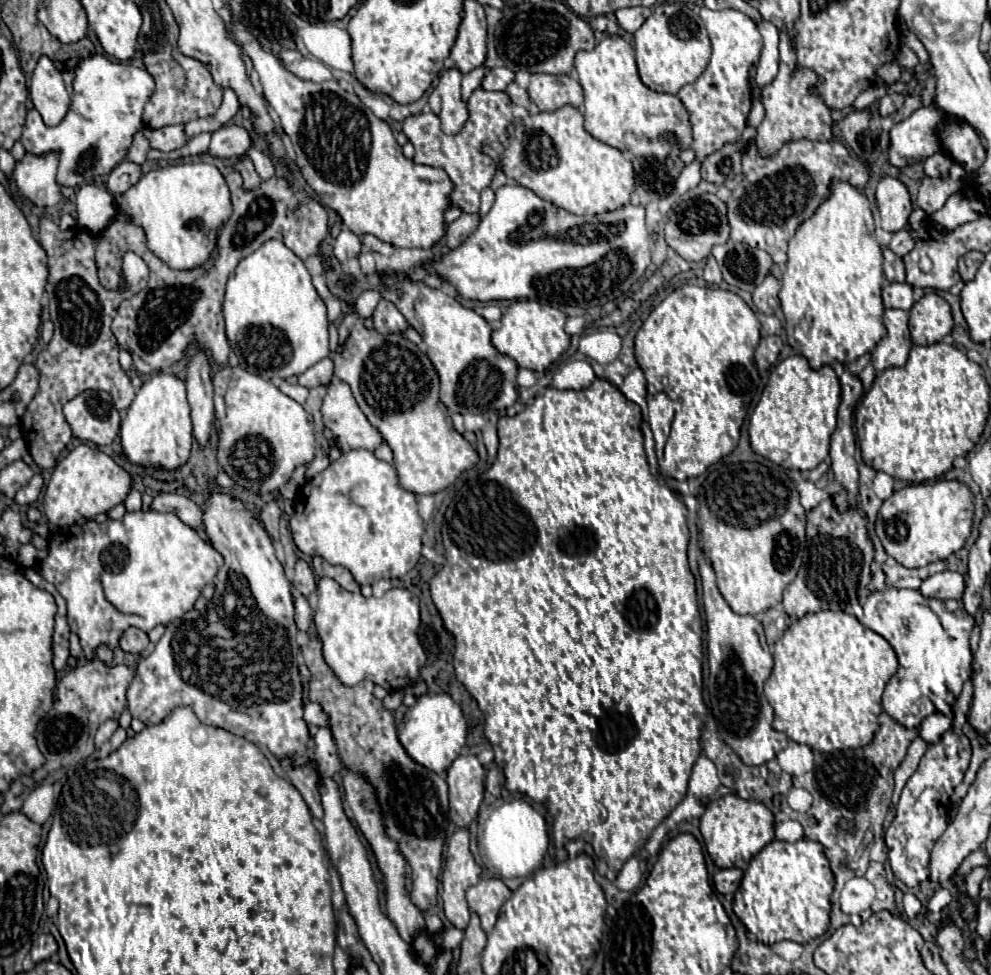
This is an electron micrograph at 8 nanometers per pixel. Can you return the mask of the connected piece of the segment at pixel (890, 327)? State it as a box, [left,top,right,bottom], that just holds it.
[873,308,913,370]

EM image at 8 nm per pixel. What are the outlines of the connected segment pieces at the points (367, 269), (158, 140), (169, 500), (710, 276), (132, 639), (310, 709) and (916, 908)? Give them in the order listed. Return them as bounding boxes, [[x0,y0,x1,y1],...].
[[359,252,377,276],[145,124,189,152],[151,494,203,536],[703,256,723,284],[119,628,149,654],[305,702,329,728],[903,892,922,918]]

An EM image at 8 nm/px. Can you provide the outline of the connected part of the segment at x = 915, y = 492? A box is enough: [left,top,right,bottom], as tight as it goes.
[875,480,973,568]

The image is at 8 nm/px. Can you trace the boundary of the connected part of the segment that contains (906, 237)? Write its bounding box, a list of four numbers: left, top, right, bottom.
[889,230,915,256]

